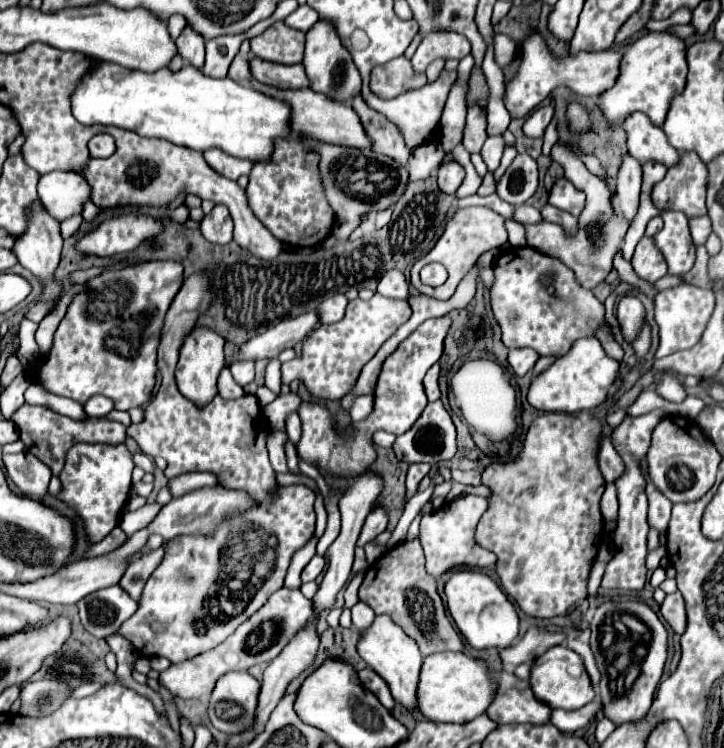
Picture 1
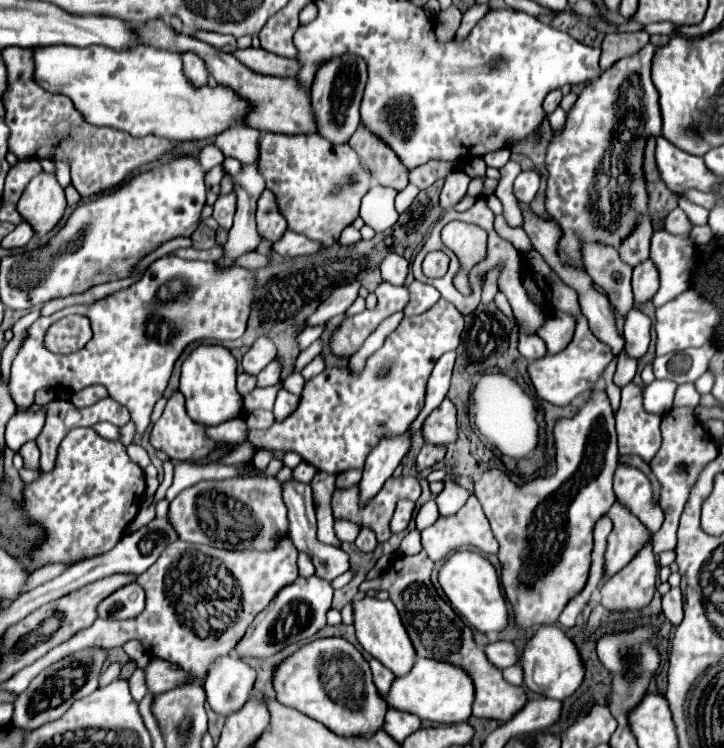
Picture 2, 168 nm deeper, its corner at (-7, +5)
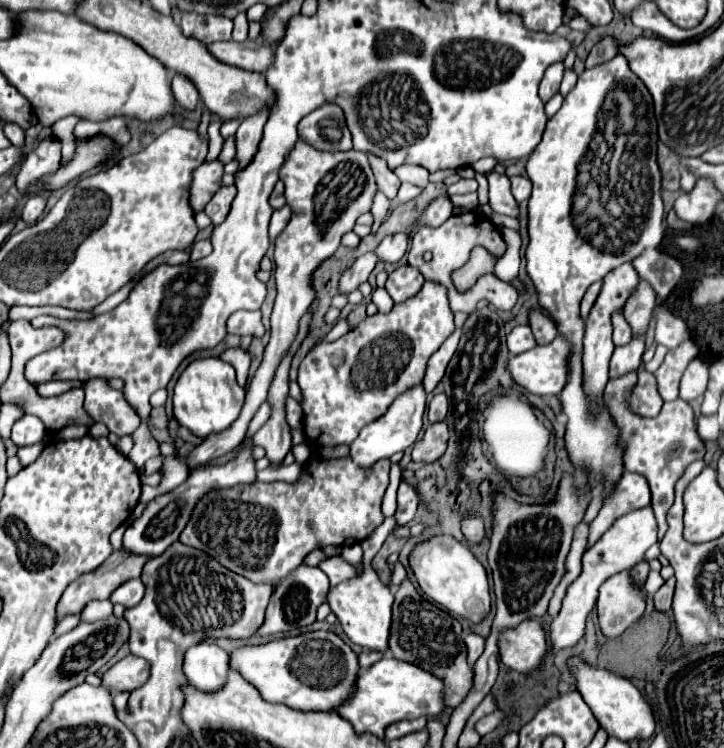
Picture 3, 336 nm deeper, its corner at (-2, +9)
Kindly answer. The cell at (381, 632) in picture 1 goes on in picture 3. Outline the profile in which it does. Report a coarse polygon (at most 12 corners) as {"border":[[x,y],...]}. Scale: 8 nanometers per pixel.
{"border":[[368,566],[326,602],[358,646],[388,650],[394,596]]}

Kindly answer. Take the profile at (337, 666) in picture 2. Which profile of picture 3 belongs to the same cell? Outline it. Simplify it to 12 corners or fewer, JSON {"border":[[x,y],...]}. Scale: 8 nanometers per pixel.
{"border":[[324,630],[240,646],[230,668],[268,702],[332,712],[360,670]]}

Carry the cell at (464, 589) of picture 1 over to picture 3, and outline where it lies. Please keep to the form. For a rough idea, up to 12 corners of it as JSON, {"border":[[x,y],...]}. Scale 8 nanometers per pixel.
{"border":[[446,534],[416,544],[422,594],[480,622],[490,586],[474,554]]}

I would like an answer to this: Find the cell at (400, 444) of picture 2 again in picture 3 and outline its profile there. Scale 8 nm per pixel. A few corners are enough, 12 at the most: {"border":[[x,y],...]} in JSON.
{"border":[[422,384],[404,390],[360,430],[350,458],[362,468],[404,452],[426,408]]}

